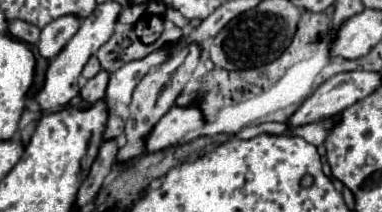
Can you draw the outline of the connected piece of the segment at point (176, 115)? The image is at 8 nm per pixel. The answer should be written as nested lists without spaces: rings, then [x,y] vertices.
[[[173,106],[147,136],[147,152],[157,152],[179,144],[185,134],[199,130],[205,124],[199,106]]]

